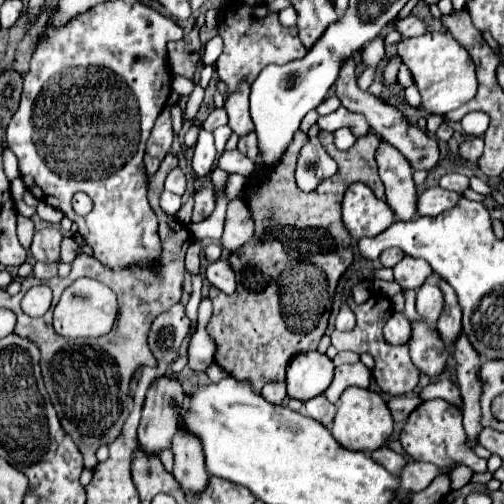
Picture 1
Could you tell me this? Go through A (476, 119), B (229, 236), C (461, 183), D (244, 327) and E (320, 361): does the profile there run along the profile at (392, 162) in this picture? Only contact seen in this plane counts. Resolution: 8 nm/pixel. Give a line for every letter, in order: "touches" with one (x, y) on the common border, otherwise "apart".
A: apart
B: apart
C: apart
D: touches (384, 190)
E: apart

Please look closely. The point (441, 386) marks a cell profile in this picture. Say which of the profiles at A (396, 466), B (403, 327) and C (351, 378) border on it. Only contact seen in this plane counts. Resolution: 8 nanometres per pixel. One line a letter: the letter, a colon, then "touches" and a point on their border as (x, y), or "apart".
A: apart
B: apart
C: apart

